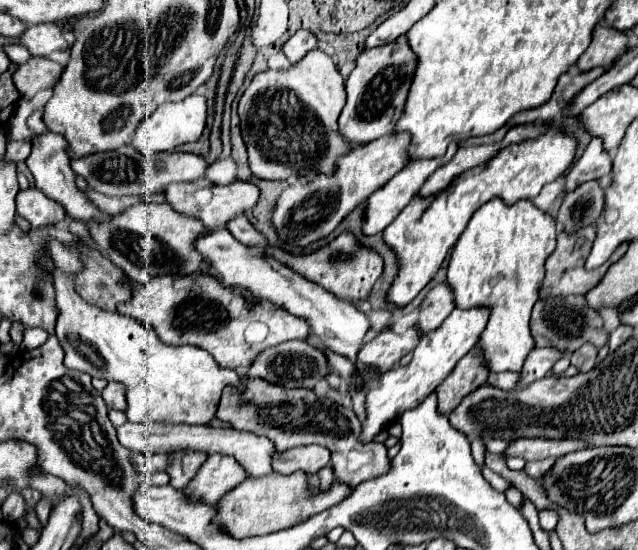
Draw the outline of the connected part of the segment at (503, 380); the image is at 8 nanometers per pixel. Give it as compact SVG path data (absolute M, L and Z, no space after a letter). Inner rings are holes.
M490 372L487 383L499 389L511 391L517 387L519 378L520 373L517 372Z

